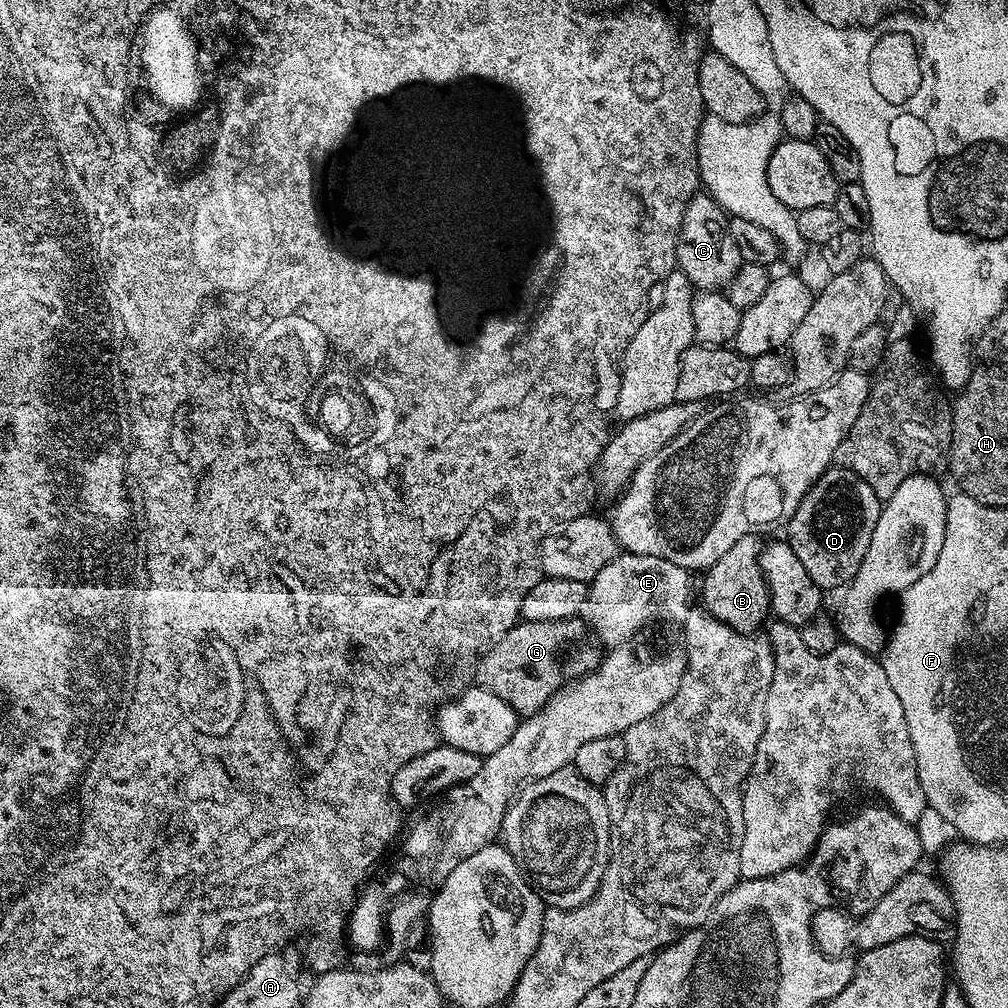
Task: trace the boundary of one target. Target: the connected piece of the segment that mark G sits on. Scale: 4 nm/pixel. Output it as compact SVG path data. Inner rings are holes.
M583 619L558 622L524 620L479 657L474 669L479 687L490 690L521 717L532 716L560 688L600 667L602 645Z

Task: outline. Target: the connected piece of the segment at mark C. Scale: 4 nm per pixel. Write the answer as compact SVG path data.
M707 194L692 196L682 214L676 243L678 271L690 278L693 289L720 290L728 285L734 274L738 274L741 263L738 246L734 246L734 238L730 238L728 233L728 220L724 209Z

